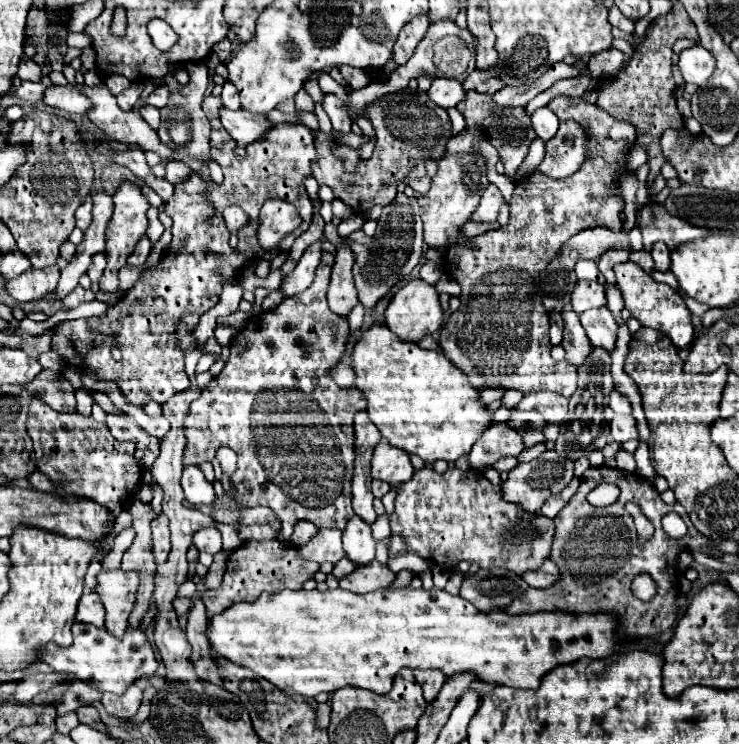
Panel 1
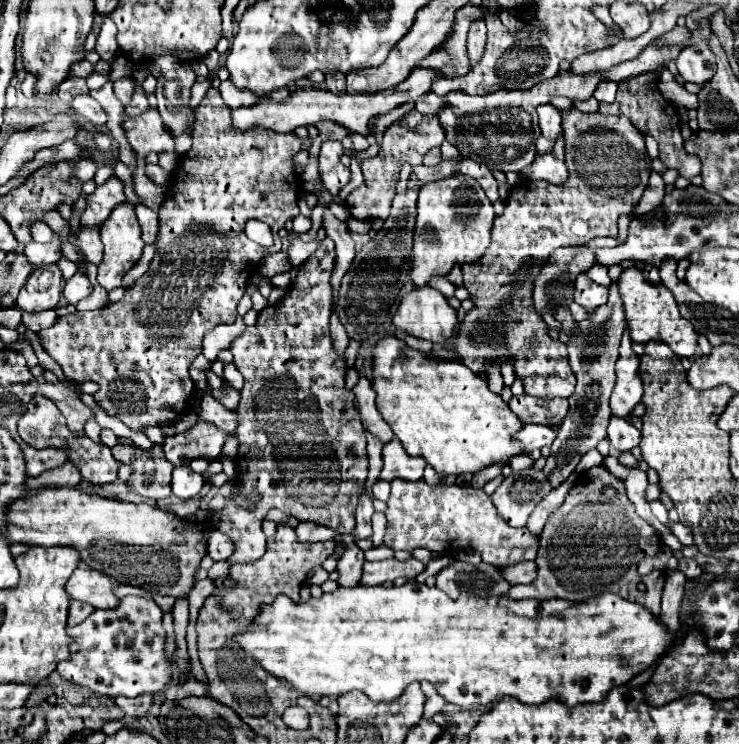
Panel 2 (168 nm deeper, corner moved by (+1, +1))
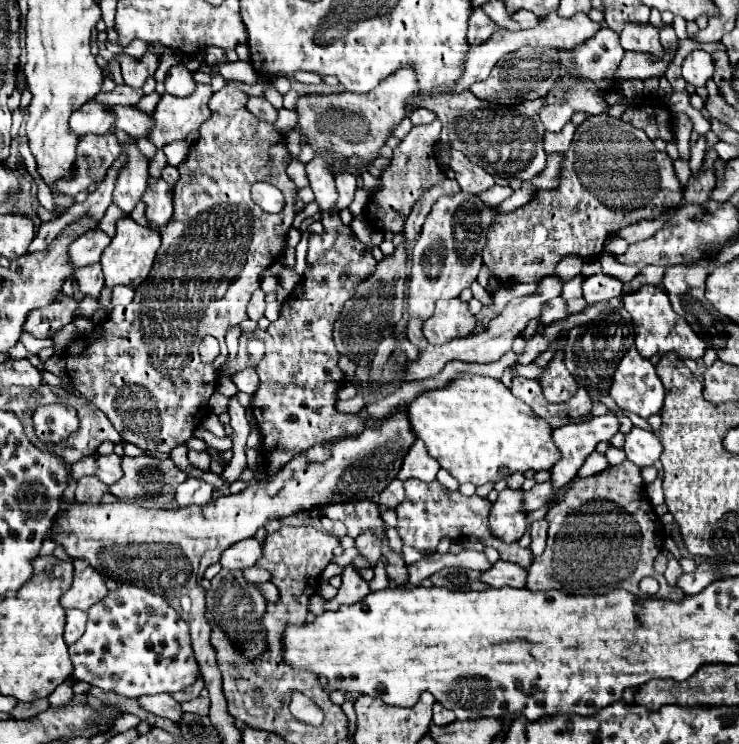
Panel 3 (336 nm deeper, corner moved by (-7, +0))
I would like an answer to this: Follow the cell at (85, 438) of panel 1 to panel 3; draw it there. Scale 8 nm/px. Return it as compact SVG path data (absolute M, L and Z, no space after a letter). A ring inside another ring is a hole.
M55 403L39 407L34 412L34 428L36 434L43 443L58 444L65 441L71 433L76 432L79 428L79 418L76 410L73 407L69 409L65 404Z

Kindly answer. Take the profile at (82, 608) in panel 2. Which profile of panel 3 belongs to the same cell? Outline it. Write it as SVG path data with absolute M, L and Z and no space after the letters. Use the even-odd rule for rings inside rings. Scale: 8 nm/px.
M66 610L66 630L64 630L64 640L66 644L74 644L82 634L86 626L86 614L80 610Z

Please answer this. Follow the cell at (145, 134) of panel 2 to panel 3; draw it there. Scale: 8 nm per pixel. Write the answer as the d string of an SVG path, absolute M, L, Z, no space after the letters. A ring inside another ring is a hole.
M196 84L194 92L186 98L164 94L152 114L156 124L150 132L150 142L156 148L162 148L174 140L184 140L190 132L196 132L212 114L208 108L212 94L212 86L208 84Z

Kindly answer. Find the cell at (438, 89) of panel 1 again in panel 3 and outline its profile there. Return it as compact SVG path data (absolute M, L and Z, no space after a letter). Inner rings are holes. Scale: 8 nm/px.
M416 108L408 114L408 118L412 120L412 124L430 124L436 116L434 116L434 112L430 112L426 108Z

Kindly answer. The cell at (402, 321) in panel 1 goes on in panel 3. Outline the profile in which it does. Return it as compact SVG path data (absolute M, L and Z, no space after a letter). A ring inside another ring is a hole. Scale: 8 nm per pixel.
M452 298L452 300L438 300L434 318L426 320L424 336L430 344L446 344L454 338L464 338L472 334L476 326L476 316L470 314L468 304Z

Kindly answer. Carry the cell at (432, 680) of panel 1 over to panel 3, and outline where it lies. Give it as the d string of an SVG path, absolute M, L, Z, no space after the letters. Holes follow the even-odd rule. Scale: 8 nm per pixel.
M434 706L434 724L438 724L438 726L446 726L446 724L452 724L456 720L456 716L454 716L454 712L450 712L450 710L446 710L446 708L442 708L442 706Z

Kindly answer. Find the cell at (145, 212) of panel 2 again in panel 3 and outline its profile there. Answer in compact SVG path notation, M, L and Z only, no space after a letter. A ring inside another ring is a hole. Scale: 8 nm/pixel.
M162 178L152 180L142 196L142 202L146 204L146 218L156 228L164 226L172 214L172 186Z

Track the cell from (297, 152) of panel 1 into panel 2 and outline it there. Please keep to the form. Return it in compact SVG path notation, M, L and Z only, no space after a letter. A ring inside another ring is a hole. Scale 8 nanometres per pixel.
M210 87L196 107L196 123L192 133L192 149L180 157L178 167L172 173L166 205L160 207L160 231L156 239L156 257L150 263L148 273L136 279L118 303L110 303L100 311L76 311L72 315L58 317L48 329L38 331L40 343L46 353L62 367L66 377L82 383L90 381L90 339L94 349L102 353L102 365L98 369L98 391L94 399L110 413L124 421L134 431L142 431L146 425L172 423L184 413L184 403L192 397L194 383L188 375L188 365L202 351L202 335L218 323L234 323L236 305L244 295L248 273L242 273L250 265L256 265L264 253L280 251L278 231L288 219L294 219L300 197L300 177L294 171L292 155L302 149L302 139L296 133L274 133L266 129L252 129L250 133L238 133L230 129L230 109L222 101L218 89ZM248 219L262 219L270 225L274 235L272 247L262 247L244 237L244 223Z

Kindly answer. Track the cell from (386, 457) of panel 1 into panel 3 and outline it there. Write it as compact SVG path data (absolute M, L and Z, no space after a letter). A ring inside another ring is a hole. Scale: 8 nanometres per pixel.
M416 440L414 446L408 450L402 470L398 472L398 480L408 480L408 478L418 478L422 482L432 482L438 474L440 466L436 458L432 458L424 446L422 440Z

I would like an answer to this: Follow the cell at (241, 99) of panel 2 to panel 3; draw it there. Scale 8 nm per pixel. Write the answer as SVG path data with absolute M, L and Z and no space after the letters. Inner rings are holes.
M250 98L246 106L248 106L248 110L250 110L256 118L260 118L260 120L264 120L264 122L274 124L276 118L278 118L276 108L274 108L266 98Z

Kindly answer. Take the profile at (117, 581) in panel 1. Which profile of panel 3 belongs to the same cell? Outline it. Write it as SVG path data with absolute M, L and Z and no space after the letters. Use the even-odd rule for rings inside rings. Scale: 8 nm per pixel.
M74 560L74 582L68 592L62 594L60 604L64 608L88 610L94 602L104 598L108 588L104 586L104 578L86 562Z

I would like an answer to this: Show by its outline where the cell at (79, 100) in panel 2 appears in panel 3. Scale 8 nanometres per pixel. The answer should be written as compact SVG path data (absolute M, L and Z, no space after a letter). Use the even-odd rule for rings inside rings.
M112 106L110 112L114 114L114 128L124 130L126 134L130 134L136 140L148 138L150 130L154 128L152 116L144 114L138 108L132 108L132 106Z

